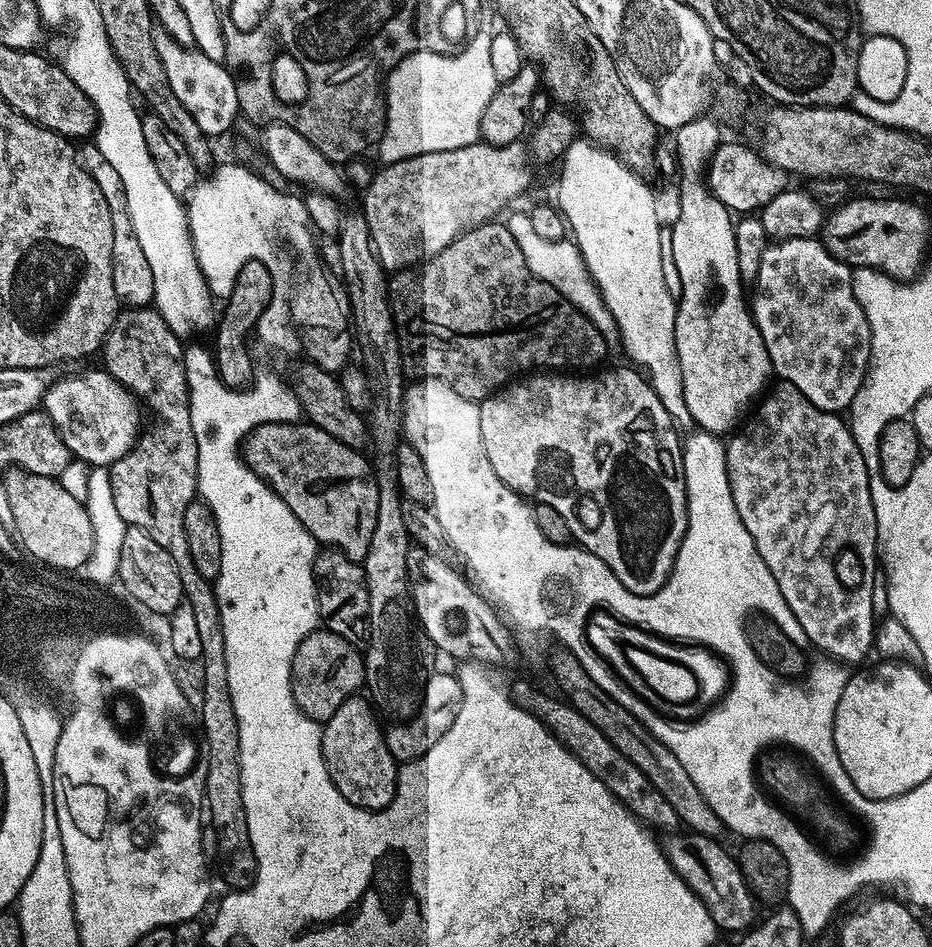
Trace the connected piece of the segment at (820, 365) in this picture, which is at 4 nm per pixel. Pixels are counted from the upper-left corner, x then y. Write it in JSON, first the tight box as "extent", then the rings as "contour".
{"extent":[750,237,872,414],"contour":[[[798,237],[793,240],[781,240],[779,242],[769,243],[768,249],[766,250],[766,254],[762,254],[762,266],[758,270],[758,278],[754,282],[754,288],[756,288],[756,293],[751,293],[750,296],[750,311],[752,316],[756,320],[756,325],[758,326],[758,330],[762,334],[762,342],[766,342],[766,350],[770,354],[770,362],[772,363],[772,371],[778,377],[781,376],[781,381],[784,381],[787,385],[795,387],[798,391],[803,394],[806,399],[810,402],[814,402],[814,406],[818,406],[822,410],[826,410],[827,412],[834,412],[837,414],[843,413],[844,411],[851,409],[852,403],[854,402],[854,394],[858,394],[858,390],[862,386],[862,382],[864,381],[865,374],[868,373],[868,363],[870,362],[870,354],[872,353],[872,335],[870,334],[870,322],[866,322],[866,314],[862,310],[862,306],[858,302],[858,298],[854,298],[854,286],[852,285],[852,273],[853,269],[849,267],[849,265],[845,264],[843,260],[840,260],[836,256],[833,256],[831,252],[828,251],[827,248],[824,247],[823,243],[819,239],[813,237]]]}

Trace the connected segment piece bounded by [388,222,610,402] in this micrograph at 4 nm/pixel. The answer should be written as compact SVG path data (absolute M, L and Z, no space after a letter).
M489 222L479 224L476 228L464 232L450 246L446 246L438 255L427 257L419 266L409 266L393 271L388 276L388 300L392 304L392 317L396 320L396 331L400 338L400 343L405 349L420 355L420 364L424 367L423 375L425 377L436 377L444 380L462 398L470 399L475 402L486 399L493 392L504 387L505 384L517 379L521 374L528 374L536 370L592 370L604 360L610 348L609 341L604 339L603 334L579 312L572 303L567 300L561 292L554 290L550 282L542 282L532 274L532 271L524 265L522 250L518 250L518 242L514 242L514 234L510 234L508 224L502 222Z

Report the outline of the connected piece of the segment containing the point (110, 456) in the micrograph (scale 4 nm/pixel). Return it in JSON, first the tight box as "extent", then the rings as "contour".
{"extent":[42,370,141,466],"contour":[[[106,370],[99,371],[68,376],[49,384],[42,408],[51,417],[75,459],[77,456],[85,460],[88,466],[111,466],[115,460],[122,459],[138,439],[141,405],[115,377]]]}

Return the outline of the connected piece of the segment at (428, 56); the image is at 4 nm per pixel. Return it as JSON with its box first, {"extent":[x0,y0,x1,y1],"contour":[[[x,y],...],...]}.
{"extent":[378,30,498,164],"contour":[[[486,30],[485,32],[473,31],[467,37],[465,46],[461,52],[440,52],[448,50],[421,50],[419,52],[412,52],[409,56],[405,56],[403,60],[396,61],[395,68],[386,76],[386,119],[384,122],[384,134],[378,141],[378,149],[380,148],[381,161],[384,164],[393,164],[405,156],[416,156],[418,153],[429,152],[434,149],[454,149],[458,145],[475,144],[480,140],[480,123],[482,122],[482,110],[486,110],[487,103],[490,98],[496,93],[498,82],[494,78],[494,69],[490,62],[490,38],[492,32]]]}

